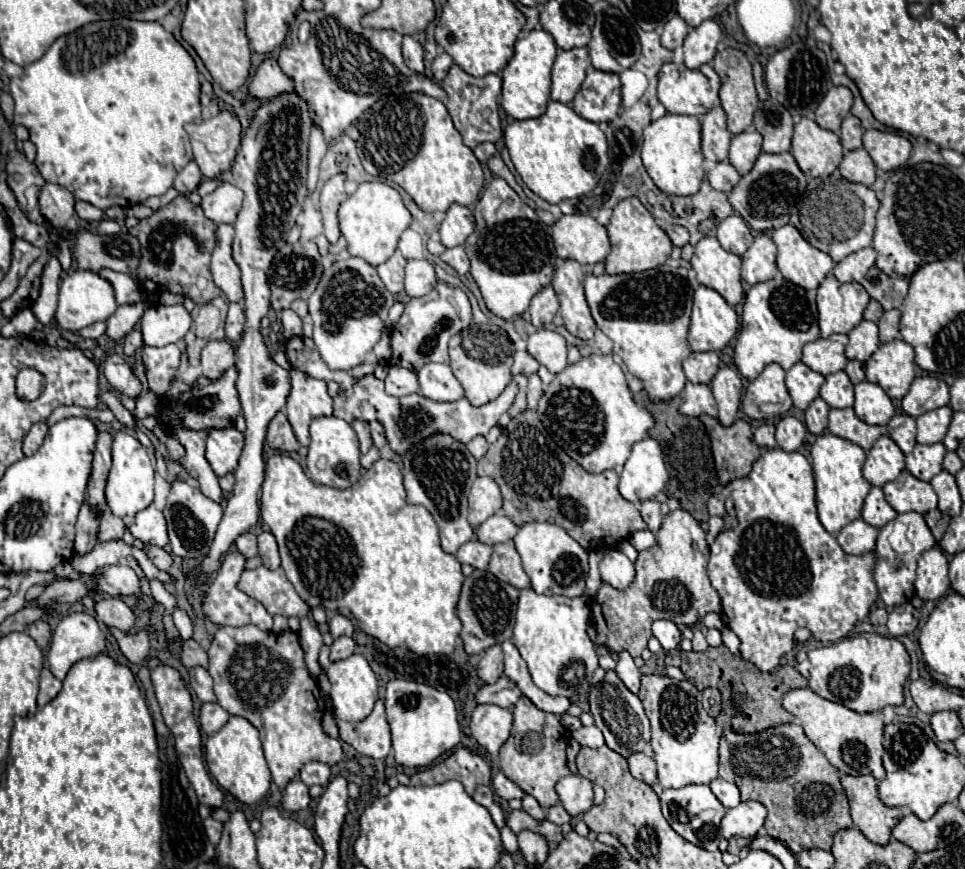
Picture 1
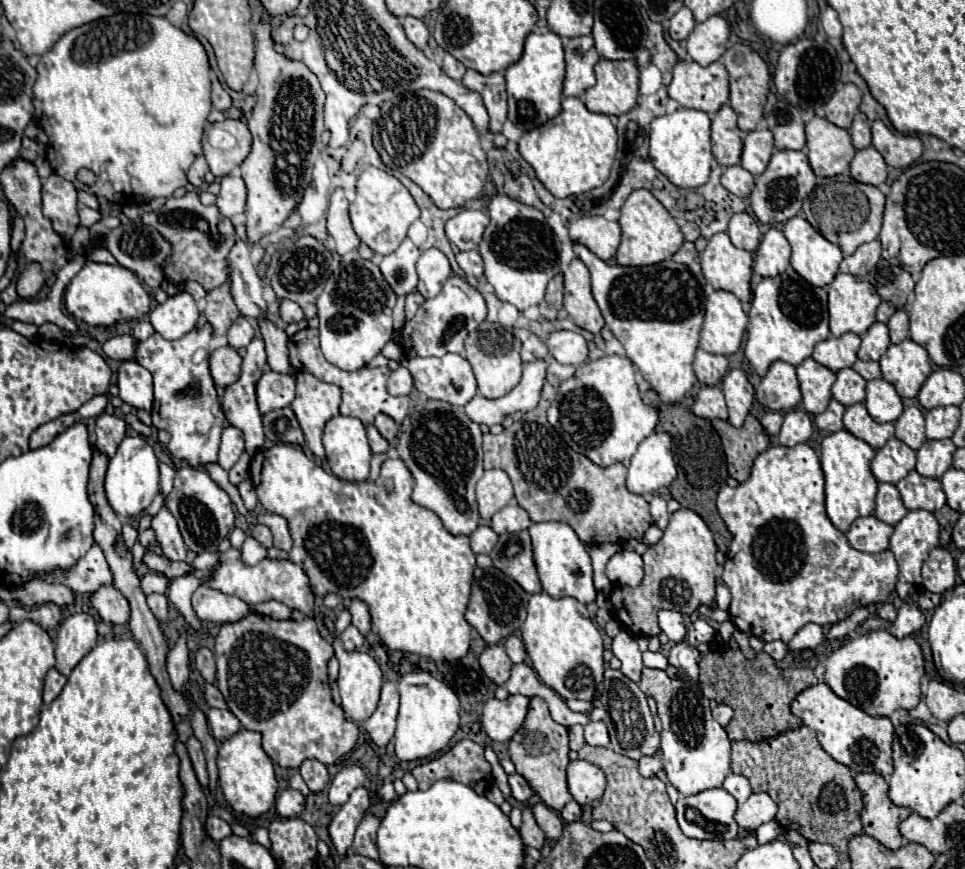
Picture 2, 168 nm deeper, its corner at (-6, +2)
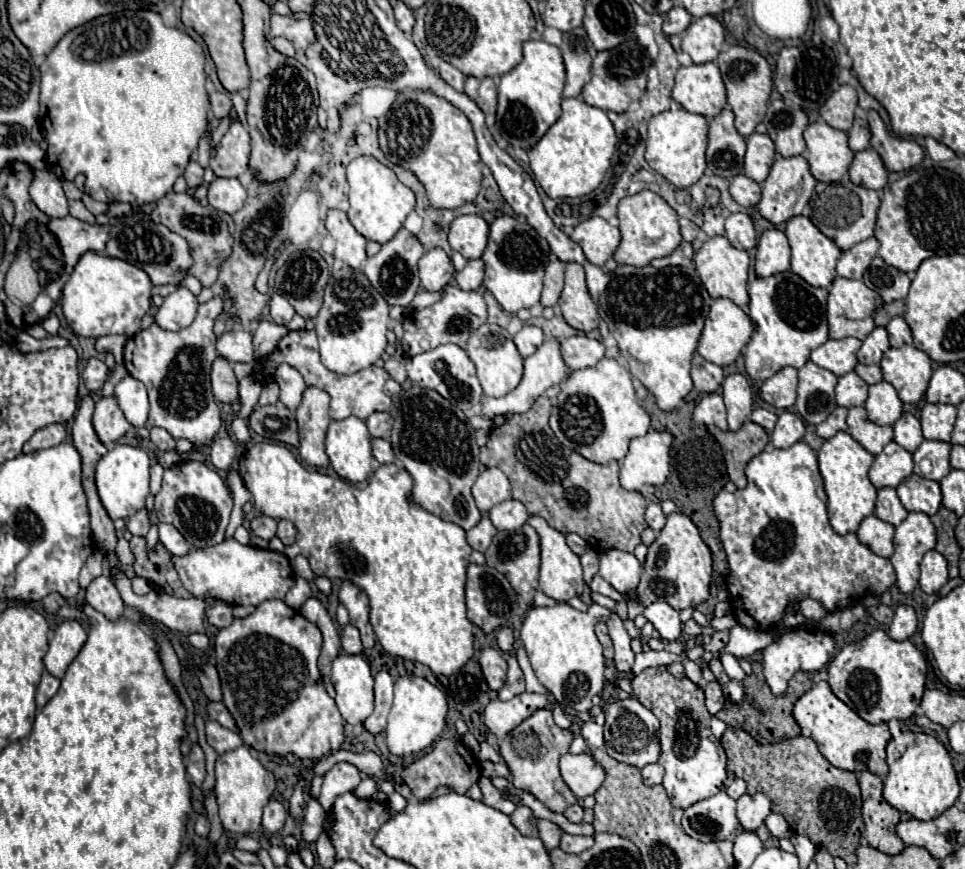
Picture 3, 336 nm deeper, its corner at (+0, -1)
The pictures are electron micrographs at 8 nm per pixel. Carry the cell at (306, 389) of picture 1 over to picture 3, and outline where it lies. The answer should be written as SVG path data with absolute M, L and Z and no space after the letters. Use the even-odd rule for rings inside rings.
M306 387L302 403L296 409L300 431L300 457L312 467L326 467L328 455L324 451L324 437L330 419L330 397L318 387Z

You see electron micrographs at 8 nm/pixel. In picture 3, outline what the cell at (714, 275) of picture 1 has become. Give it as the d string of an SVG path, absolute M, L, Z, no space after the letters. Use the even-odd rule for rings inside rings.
M712 237L698 249L698 253L694 255L694 263L710 297L726 297L734 301L738 307L744 307L748 303L746 279L748 279L751 258L746 251L734 249L726 237Z

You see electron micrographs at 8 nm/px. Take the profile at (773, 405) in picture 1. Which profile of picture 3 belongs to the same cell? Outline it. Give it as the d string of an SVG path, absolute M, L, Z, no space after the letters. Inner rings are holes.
M784 367L766 379L760 387L760 397L776 409L788 409L796 401L796 379L798 371L794 367Z

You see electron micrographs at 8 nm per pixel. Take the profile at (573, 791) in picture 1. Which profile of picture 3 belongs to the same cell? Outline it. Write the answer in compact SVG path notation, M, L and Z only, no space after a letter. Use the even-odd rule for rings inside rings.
M588 753L562 755L560 773L562 773L564 783L570 787L576 799L594 795L598 787L604 783L604 769L596 765L596 761Z

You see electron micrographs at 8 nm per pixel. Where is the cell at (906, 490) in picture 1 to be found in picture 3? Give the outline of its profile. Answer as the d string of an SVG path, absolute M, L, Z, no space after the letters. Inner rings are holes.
M916 473L906 477L896 491L906 511L922 511L926 515L934 515L942 505L940 485L936 481L922 479Z

